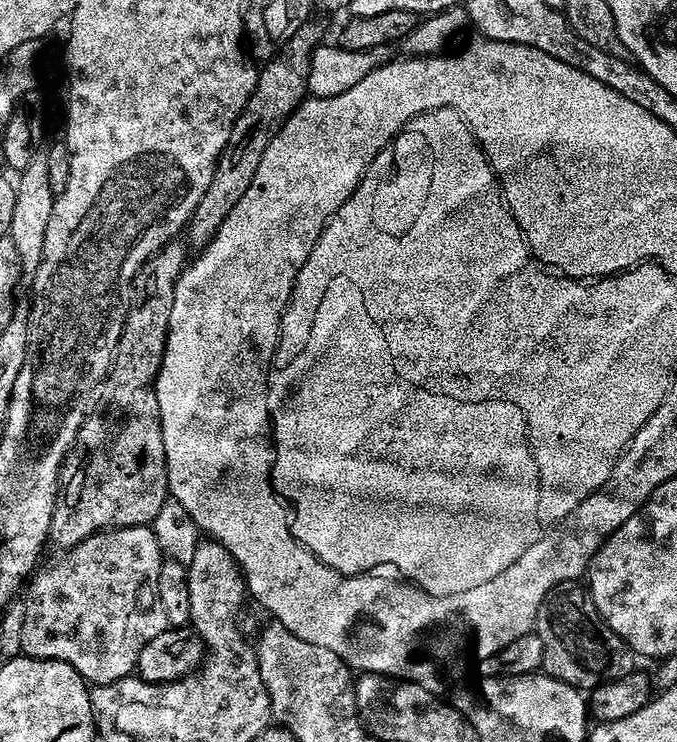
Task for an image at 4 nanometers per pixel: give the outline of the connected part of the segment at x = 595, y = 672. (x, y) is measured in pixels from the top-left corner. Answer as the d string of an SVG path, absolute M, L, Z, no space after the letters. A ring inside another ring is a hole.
M580 582L559 584L544 595L538 606L535 632L542 638L542 662L540 667L546 676L553 676L555 680L566 682L570 686L581 690L591 690L608 680L617 680L632 672L638 663L638 657L632 648L598 614L592 597L588 595L587 587Z

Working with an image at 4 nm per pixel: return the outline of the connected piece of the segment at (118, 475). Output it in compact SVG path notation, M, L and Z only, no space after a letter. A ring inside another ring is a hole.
M183 239L171 240L149 260L142 262L138 274L132 280L131 288L128 289L128 313L114 353L112 368L104 377L104 383L100 385L98 395L74 438L72 449L66 454L64 465L60 468L60 487L48 531L49 541L53 545L56 543L60 550L78 546L95 532L139 524L151 525L162 509L162 504L170 497L166 446L162 446L162 426L156 397L156 375L162 366L166 350L170 306L174 302L176 283L190 260L186 254L188 252Z

